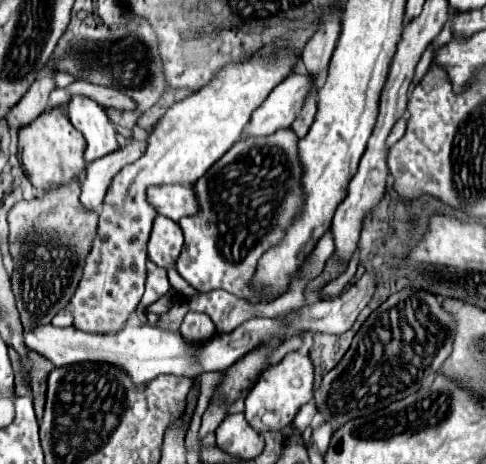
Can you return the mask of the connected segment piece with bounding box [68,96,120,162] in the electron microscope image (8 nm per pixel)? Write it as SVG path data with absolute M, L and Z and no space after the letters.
M74 96L68 104L68 112L74 128L80 130L86 138L88 144L84 152L86 162L102 158L120 148L116 140L116 128L112 126L100 104L86 96Z

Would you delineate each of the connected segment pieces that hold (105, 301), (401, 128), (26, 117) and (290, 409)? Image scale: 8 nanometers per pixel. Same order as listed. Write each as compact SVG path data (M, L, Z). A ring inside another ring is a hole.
M288 50L278 56L250 58L242 64L226 66L210 84L176 102L154 124L146 152L134 164L118 172L106 192L92 250L86 256L82 278L68 306L74 316L74 328L92 334L112 334L124 328L128 318L136 312L146 284L146 244L156 218L156 210L148 204L146 190L162 184L194 186L196 180L240 140L240 132L256 106L290 74L292 66L294 54Z
M404 114L404 116L394 124L394 128L392 128L390 136L388 136L388 146L396 144L396 142L404 136L404 132L406 132L406 122L408 122L408 114Z
M50 66L50 74L46 78L40 78L36 80L30 90L24 94L24 98L12 106L6 114L6 122L8 122L8 128L10 128L10 134L16 136L20 128L28 126L28 122L36 120L48 106L48 94L54 90L54 80L52 80L52 72L54 68Z
M294 350L288 352L278 364L266 368L258 378L256 386L246 396L246 420L256 432L284 430L292 424L302 404L310 402L314 396L314 364L310 356Z

